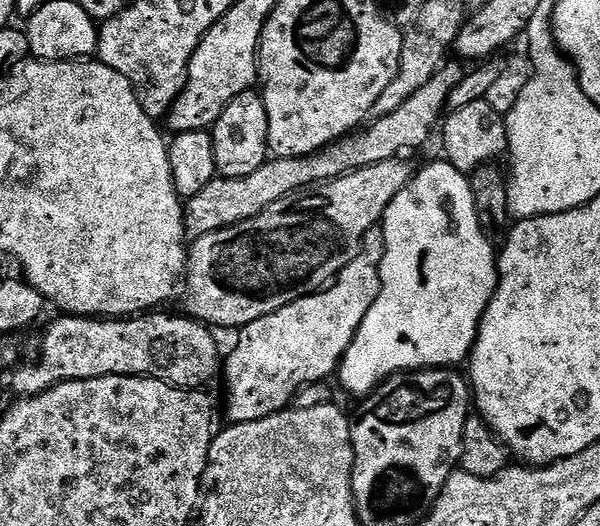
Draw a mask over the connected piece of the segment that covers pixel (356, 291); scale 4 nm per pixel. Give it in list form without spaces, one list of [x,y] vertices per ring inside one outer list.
[[[361,251],[350,266],[343,268],[331,286],[298,298],[290,302],[290,306],[282,306],[282,310],[274,310],[274,314],[266,314],[266,318],[258,318],[242,329],[232,357],[229,360],[227,357],[222,368],[222,376],[228,379],[228,416],[232,424],[258,422],[283,412],[293,403],[291,400],[303,384],[316,384],[327,376],[337,375],[350,342],[354,342],[370,306],[374,306],[380,293],[381,253],[368,251]]]

